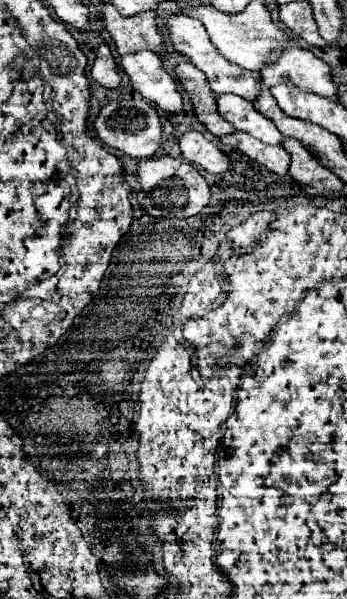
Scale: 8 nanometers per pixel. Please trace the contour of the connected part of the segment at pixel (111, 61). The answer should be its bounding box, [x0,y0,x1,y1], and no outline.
[91,44,121,90]

